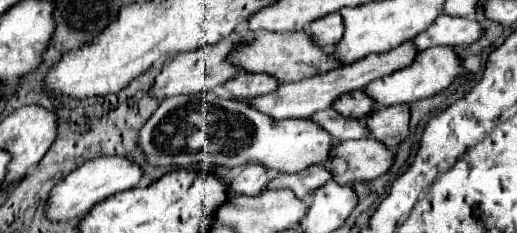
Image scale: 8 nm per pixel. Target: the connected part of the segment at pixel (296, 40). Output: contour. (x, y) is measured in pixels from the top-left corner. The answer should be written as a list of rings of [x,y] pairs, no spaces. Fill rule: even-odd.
[[[255,33],[251,41],[241,43],[237,49],[233,49],[227,61],[241,71],[265,73],[275,77],[279,83],[293,83],[333,69],[331,61],[327,61],[327,57],[323,59],[323,53],[327,53],[327,49],[313,45],[307,33]]]

